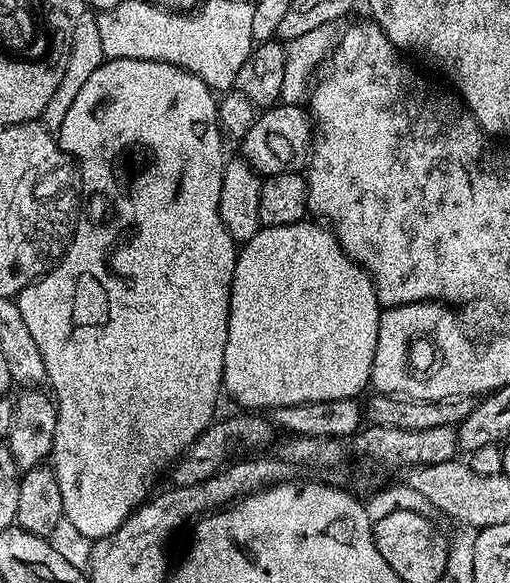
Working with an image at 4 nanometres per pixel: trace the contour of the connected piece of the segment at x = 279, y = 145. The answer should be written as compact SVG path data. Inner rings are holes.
M277 104L261 109L250 132L239 139L239 153L255 168L257 174L281 174L282 172L300 172L307 167L314 141L314 122L309 111L300 104Z

